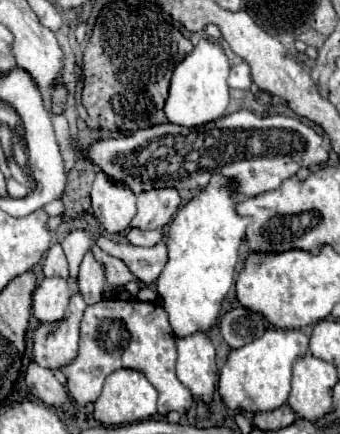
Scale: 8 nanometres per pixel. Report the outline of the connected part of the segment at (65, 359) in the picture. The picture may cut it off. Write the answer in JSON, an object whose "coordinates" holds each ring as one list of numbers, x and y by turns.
{"coordinates":[[81,294,71,296,69,308,61,322,39,324,33,338,33,356,35,362,49,370,61,370,73,358,77,358,79,350,79,324,83,318,87,304]]}

